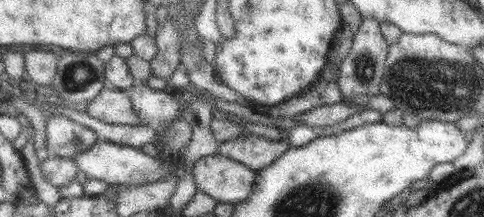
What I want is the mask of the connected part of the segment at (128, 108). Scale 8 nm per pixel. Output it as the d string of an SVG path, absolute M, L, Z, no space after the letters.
M107 87L87 104L86 112L110 124L140 124L129 91Z

